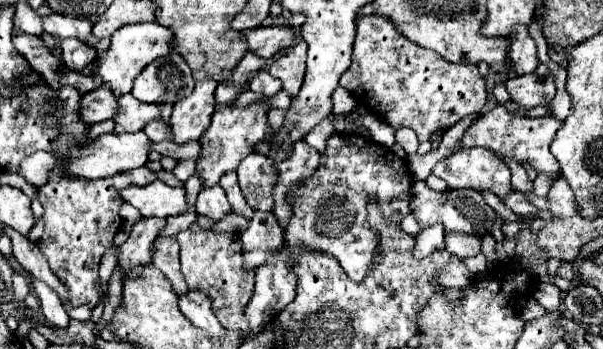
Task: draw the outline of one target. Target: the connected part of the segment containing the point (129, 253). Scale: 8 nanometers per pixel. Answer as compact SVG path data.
M148 217L148 219L140 219L130 237L126 239L124 245L120 245L118 255L116 255L116 263L120 267L120 279L126 281L132 273L134 267L138 265L150 265L152 261L152 243L158 237L158 233L164 229L166 219L158 219L158 217Z

